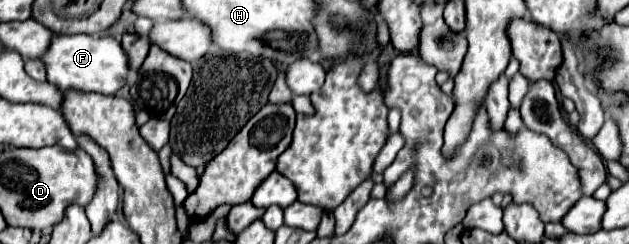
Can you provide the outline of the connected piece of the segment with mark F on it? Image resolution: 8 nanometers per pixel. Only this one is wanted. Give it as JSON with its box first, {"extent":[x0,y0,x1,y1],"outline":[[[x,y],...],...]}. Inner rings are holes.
{"extent":[39,35,127,95],"outline":[[[55,35],[45,51],[45,57],[39,57],[45,63],[49,83],[57,85],[63,91],[77,89],[85,93],[115,95],[127,83],[127,55],[121,43],[109,35]]]}

